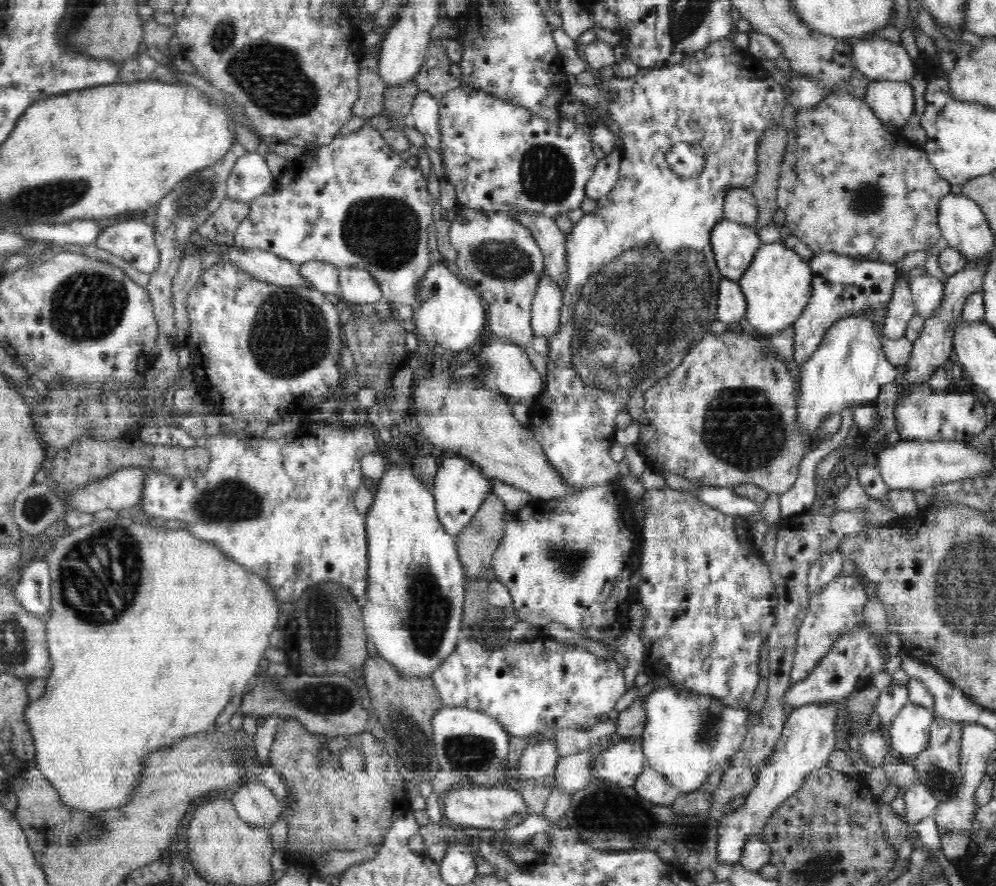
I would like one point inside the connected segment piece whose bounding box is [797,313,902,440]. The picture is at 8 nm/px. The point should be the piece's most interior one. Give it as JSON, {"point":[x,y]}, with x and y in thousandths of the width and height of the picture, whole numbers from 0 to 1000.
{"point":[852,413]}

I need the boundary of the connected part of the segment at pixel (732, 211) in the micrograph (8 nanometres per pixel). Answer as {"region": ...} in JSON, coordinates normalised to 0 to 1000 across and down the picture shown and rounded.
{"region":[[[752,212],[733,213],[726,228],[726,246],[744,254],[756,255],[760,249],[760,228]]]}

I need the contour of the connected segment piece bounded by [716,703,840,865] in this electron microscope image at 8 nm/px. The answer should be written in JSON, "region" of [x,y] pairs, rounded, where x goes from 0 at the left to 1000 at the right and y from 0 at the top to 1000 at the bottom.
{"region":[[[815,793],[799,799],[789,812],[784,833],[773,859],[762,870],[754,896],[748,901],[749,910],[733,919],[721,931],[720,968],[725,976],[741,976],[751,944],[761,941],[777,913],[785,907],[808,883],[816,869],[831,862],[831,853],[840,844],[842,822],[839,818],[841,797],[834,793]]]}

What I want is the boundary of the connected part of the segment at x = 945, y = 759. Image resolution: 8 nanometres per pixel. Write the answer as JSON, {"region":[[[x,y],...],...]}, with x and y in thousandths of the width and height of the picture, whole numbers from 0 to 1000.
{"region":[[[939,808],[935,821],[933,841],[930,842],[930,847],[922,851],[916,859],[921,872],[920,881],[930,887],[944,906],[960,898],[960,894],[964,889],[965,872],[963,860],[966,831],[966,817],[958,816],[958,814],[948,814],[948,812],[944,812],[944,808]]]}

